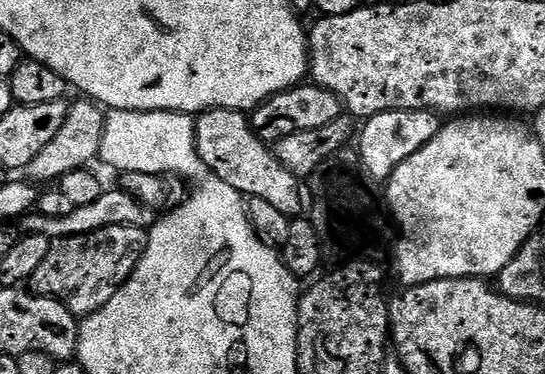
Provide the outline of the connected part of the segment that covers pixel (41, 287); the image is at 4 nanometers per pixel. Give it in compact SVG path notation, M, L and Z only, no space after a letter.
M116 226L115 228L99 228L99 232L87 232L70 238L58 238L50 245L47 260L35 268L31 279L34 291L48 298L59 300L72 314L88 316L99 312L119 292L119 288L125 285L125 281L135 272L135 268L141 263L141 255L145 253L147 234L134 226Z

